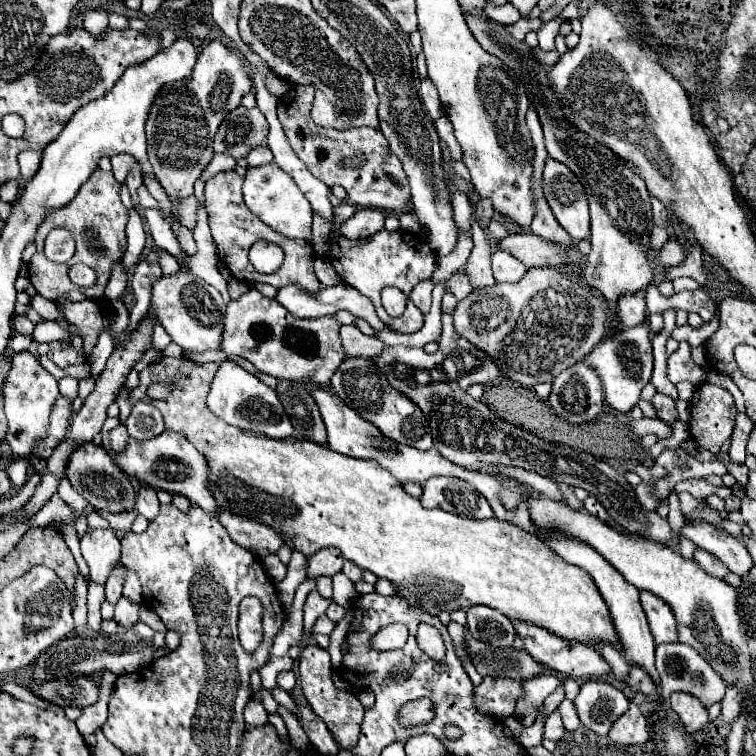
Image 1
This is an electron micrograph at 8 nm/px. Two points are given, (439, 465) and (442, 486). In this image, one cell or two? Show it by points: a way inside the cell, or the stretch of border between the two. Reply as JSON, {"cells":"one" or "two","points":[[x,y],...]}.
{"cells":"two","points":[[422,484],[427,479],[436,476],[464,479],[487,499],[489,505],[493,508],[494,516]]}

